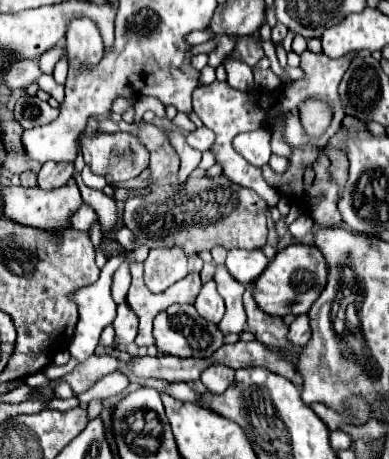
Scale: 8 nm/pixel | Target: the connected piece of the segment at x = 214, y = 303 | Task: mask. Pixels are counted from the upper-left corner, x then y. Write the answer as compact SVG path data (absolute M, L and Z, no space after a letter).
M209 280L209 282L203 284L203 288L201 288L193 306L197 308L199 316L205 318L207 322L217 324L223 318L225 304L223 304L223 298L219 296L219 292L215 288L215 280Z

